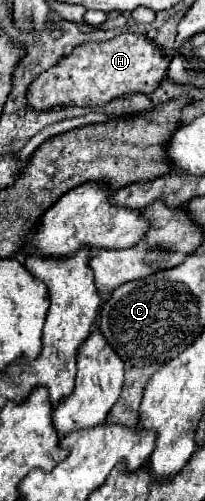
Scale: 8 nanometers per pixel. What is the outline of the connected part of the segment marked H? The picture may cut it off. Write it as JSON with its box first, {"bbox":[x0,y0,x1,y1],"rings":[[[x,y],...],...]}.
{"bbox":[28,34,170,112],"rings":[[[120,34],[106,42],[86,42],[74,48],[74,52],[66,58],[62,58],[56,66],[42,72],[30,86],[28,86],[28,106],[36,112],[52,110],[56,106],[106,106],[112,100],[126,96],[126,94],[150,94],[158,88],[158,84],[164,80],[168,70],[170,56],[164,54],[160,48],[156,48],[154,42],[146,40],[140,34]]]}

